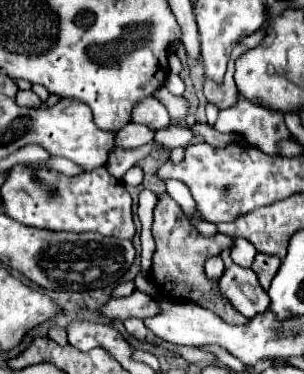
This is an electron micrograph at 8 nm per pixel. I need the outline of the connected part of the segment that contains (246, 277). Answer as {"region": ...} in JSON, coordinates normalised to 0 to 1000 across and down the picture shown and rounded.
{"region":[[[786,709],[747,714],[720,751],[720,767],[727,783],[766,810],[766,821],[813,853],[832,853],[839,842],[859,842],[885,826],[891,799],[852,762],[832,719],[799,719]]]}

